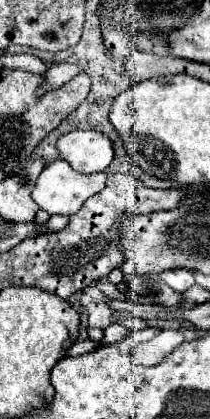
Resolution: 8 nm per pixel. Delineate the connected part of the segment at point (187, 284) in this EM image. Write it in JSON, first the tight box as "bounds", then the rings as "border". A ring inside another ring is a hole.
{"bounds":[160,269,194,293],"border":[[[174,269],[174,271],[162,271],[160,273],[160,279],[172,287],[174,291],[178,293],[184,293],[186,289],[190,289],[194,285],[194,279],[192,279],[192,273],[188,269]]]}

